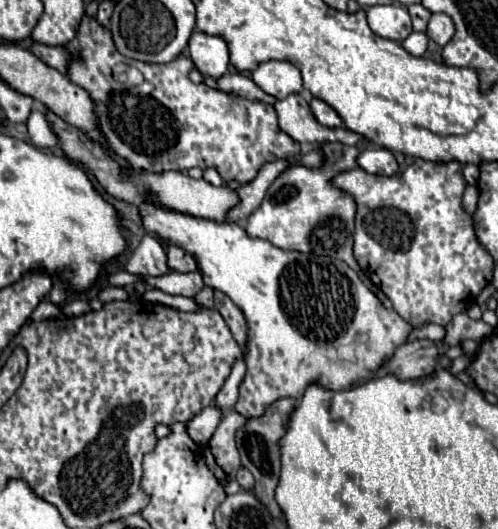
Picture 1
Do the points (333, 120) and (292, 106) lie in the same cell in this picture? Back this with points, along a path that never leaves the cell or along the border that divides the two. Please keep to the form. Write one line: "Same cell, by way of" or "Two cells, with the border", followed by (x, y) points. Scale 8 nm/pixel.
Two cells, with the border (309, 100), (310, 108), (312, 109), (312, 112), (314, 113), (316, 120), (318, 120), (318, 122), (322, 124), (322, 126), (331, 129), (343, 127)

